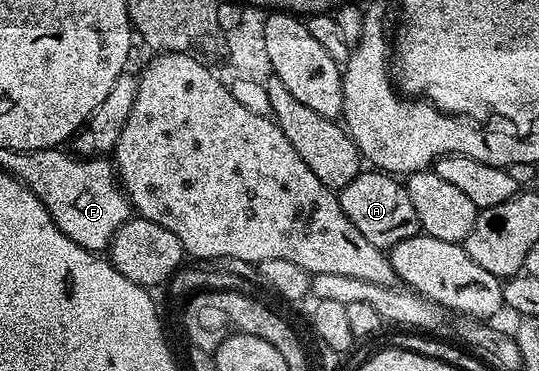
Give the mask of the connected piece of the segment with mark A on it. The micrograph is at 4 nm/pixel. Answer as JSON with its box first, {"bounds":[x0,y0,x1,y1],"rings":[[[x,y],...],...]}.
{"bounds":[337,170,420,250],"rings":[[[363,170],[359,172],[356,178],[352,178],[352,182],[348,182],[348,186],[341,188],[337,197],[348,222],[352,222],[352,226],[356,226],[356,230],[360,230],[360,234],[364,234],[364,238],[368,238],[368,242],[372,242],[372,246],[389,250],[395,248],[400,242],[404,242],[404,238],[419,235],[420,229],[416,218],[416,210],[412,207],[412,202],[408,198],[406,185],[401,179],[395,178],[389,172]]]}

